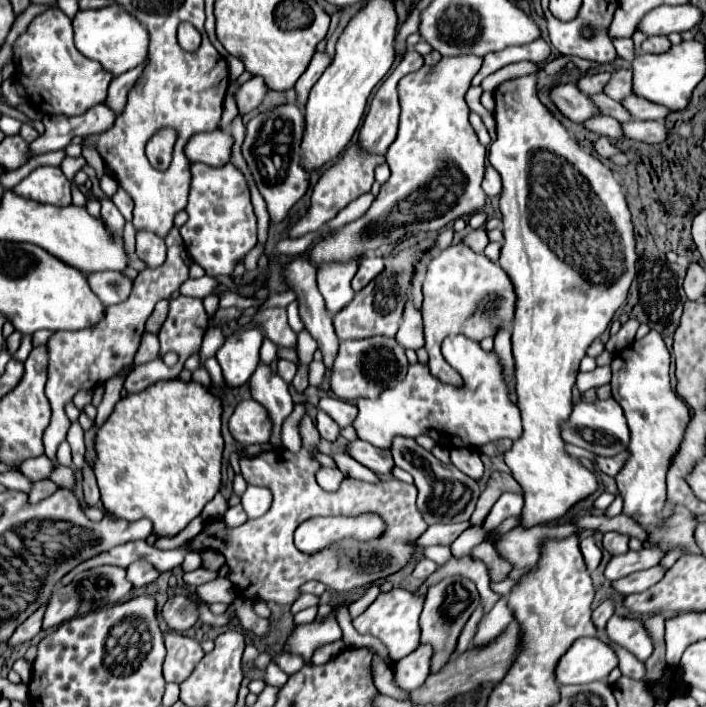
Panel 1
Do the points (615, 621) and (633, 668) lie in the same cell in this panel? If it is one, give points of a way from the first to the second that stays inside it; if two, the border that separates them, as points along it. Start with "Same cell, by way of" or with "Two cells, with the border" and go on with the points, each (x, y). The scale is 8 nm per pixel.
Two cells, with the border (611, 641), (618, 643), (623, 649), (628, 650), (628, 652), (631, 652), (640, 662), (644, 663)

